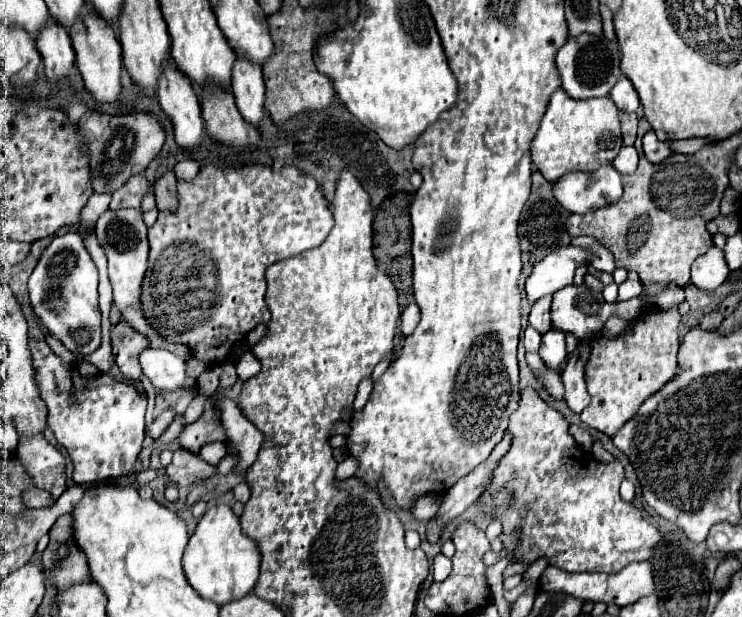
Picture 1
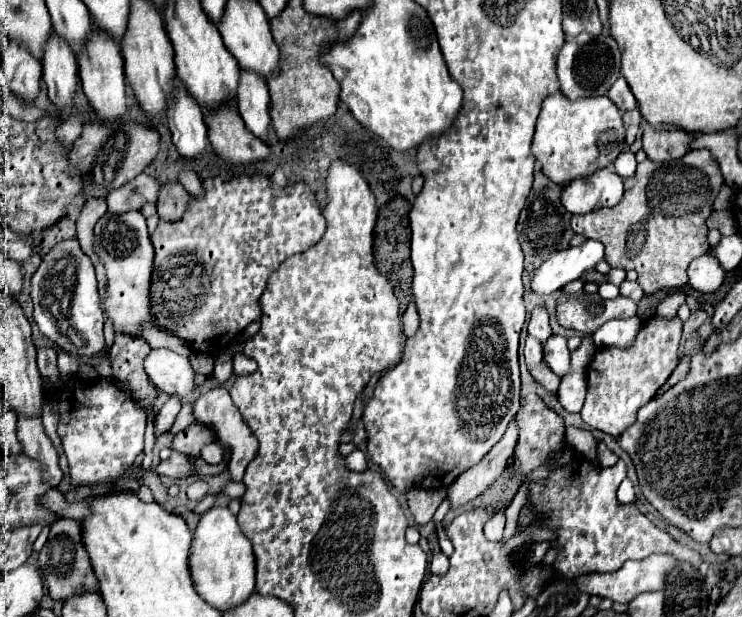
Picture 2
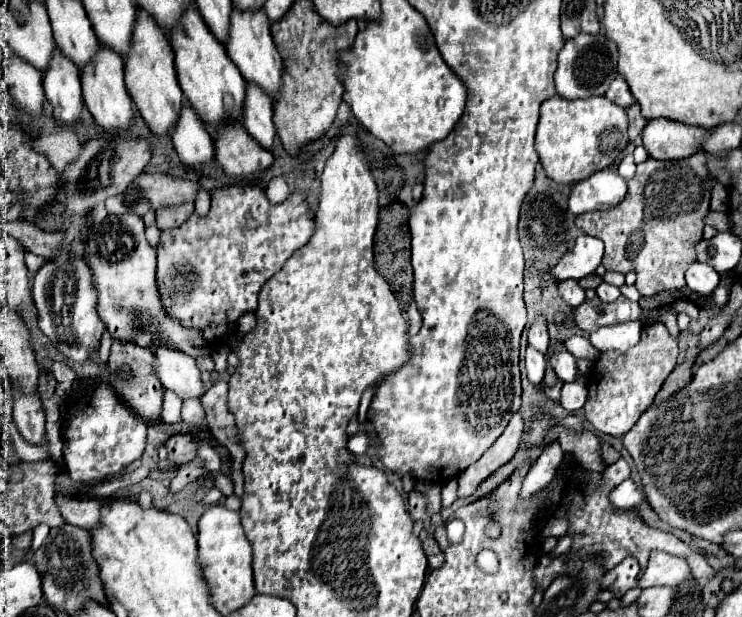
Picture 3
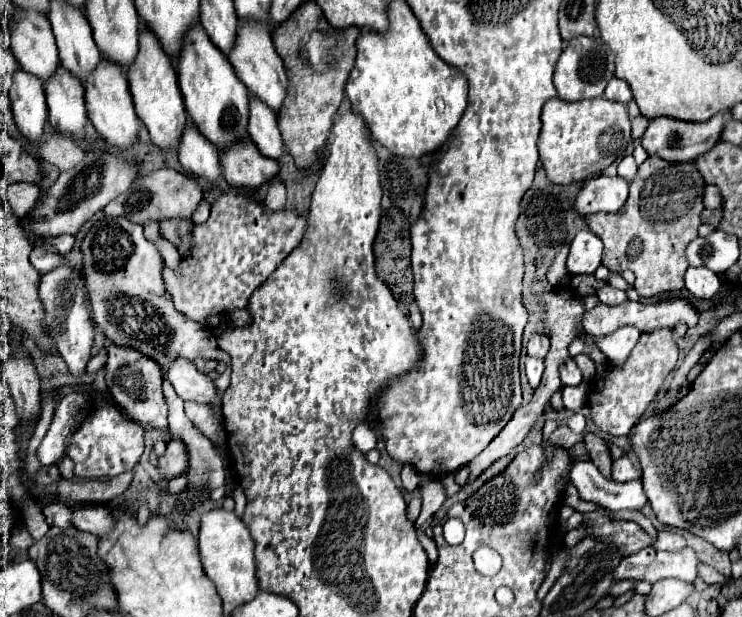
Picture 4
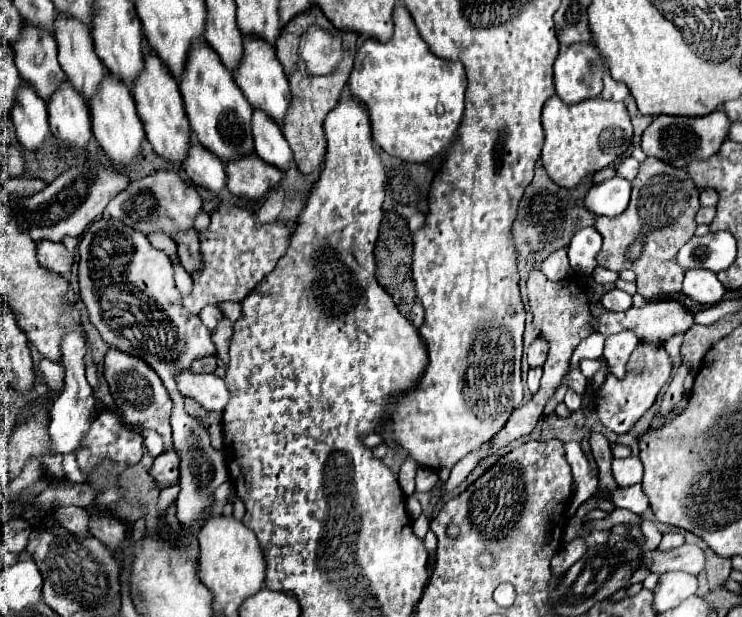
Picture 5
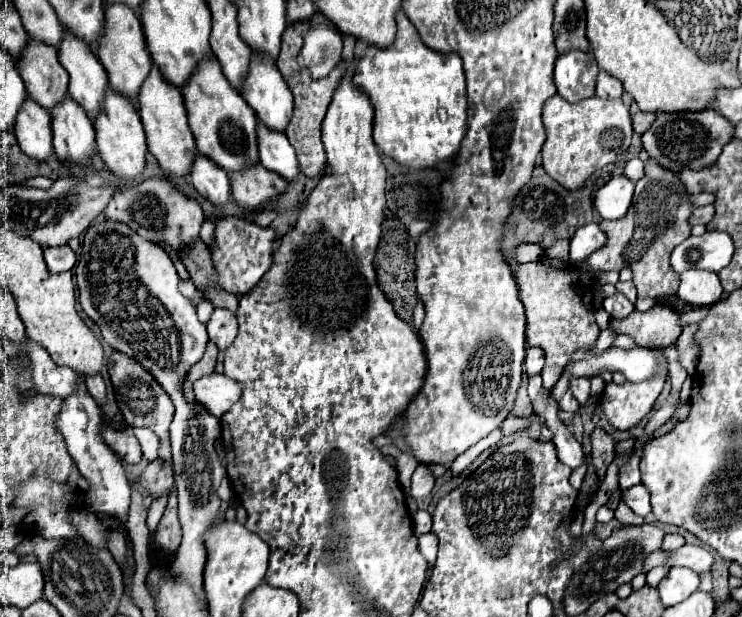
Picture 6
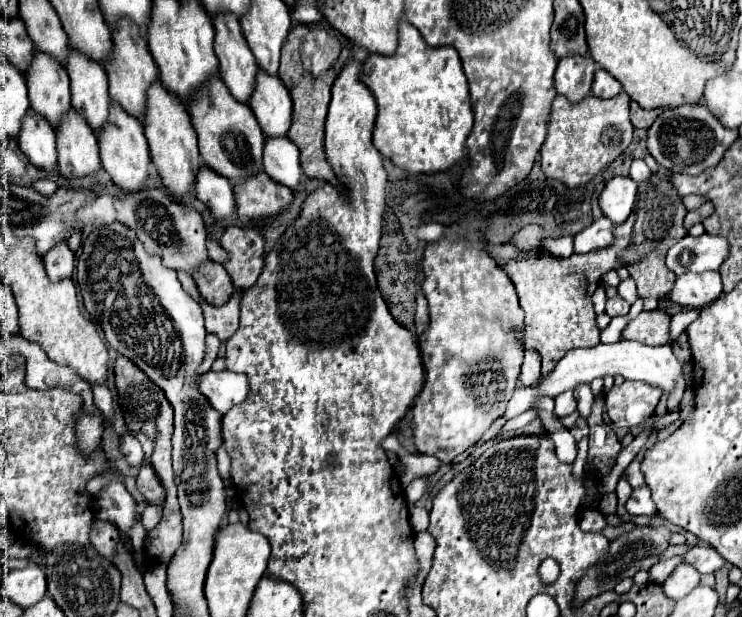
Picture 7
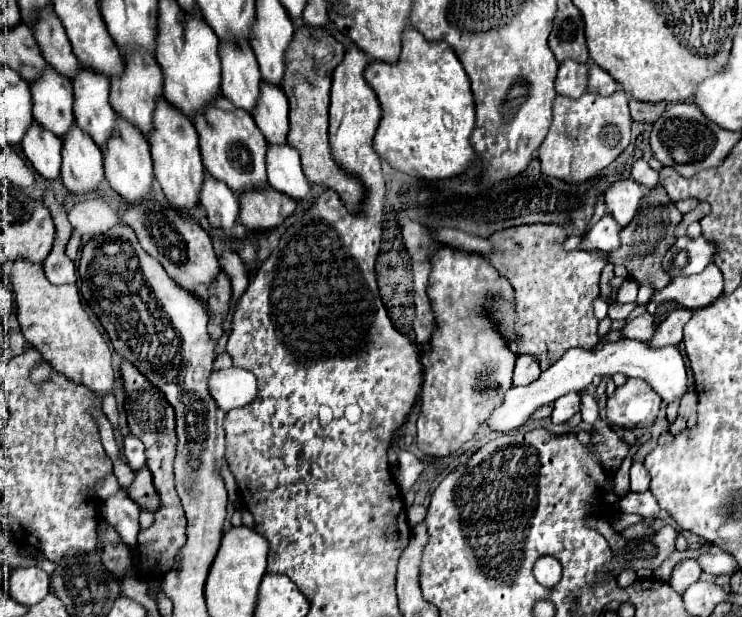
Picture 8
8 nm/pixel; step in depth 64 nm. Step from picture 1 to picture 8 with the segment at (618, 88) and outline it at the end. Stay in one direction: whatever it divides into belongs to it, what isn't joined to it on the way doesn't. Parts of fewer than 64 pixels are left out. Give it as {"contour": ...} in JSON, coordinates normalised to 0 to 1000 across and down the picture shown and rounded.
{"contour":[[[798,104],[792,110],[792,149],[803,149],[811,156],[819,156],[825,149],[833,146],[833,136],[825,130],[825,123],[819,123],[817,113],[811,113],[809,107]]]}

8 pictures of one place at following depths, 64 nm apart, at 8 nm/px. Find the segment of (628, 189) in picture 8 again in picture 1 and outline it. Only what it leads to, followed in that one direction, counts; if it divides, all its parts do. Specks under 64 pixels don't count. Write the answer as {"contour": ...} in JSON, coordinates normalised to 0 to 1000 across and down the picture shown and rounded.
{"contour":[[[825,269],[803,279],[768,279],[747,298],[749,324],[771,347],[792,347],[838,318],[838,285]]]}

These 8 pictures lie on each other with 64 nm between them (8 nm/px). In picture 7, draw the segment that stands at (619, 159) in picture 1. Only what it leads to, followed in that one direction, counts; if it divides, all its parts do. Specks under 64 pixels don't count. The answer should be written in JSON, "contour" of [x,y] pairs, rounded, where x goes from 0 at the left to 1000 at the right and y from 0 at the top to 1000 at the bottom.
{"contour":[[[854,259],[849,269],[849,288],[854,295],[873,295],[873,288],[879,288],[879,276],[871,269],[868,259]]]}

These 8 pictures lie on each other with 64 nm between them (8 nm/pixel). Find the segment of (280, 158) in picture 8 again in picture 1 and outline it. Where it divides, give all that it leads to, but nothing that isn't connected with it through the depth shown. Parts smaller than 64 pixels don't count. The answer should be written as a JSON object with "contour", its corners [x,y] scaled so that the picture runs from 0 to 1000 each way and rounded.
{"contour":[[[321,94],[313,120],[313,152],[318,159],[318,172],[326,191],[342,207],[350,207],[358,185],[358,139],[353,126],[353,110]]]}

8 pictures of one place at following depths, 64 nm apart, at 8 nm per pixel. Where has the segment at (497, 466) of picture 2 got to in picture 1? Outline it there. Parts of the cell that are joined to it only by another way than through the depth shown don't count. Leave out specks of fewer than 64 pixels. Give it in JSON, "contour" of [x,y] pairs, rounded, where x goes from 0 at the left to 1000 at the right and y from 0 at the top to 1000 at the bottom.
{"contour":[[[682,700],[679,710],[663,729],[663,736],[644,759],[639,759],[631,771],[620,775],[620,781],[615,781],[609,788],[612,794],[606,791],[598,801],[598,814],[596,814],[588,840],[582,840],[577,846],[577,862],[574,862],[577,878],[590,878],[593,865],[596,865],[596,856],[601,853],[601,846],[609,843],[609,840],[615,840],[617,833],[623,833],[636,814],[642,814],[647,807],[647,801],[658,791],[658,781],[663,781],[666,755],[687,729],[687,723],[690,723],[687,713],[690,713],[690,703]]]}

